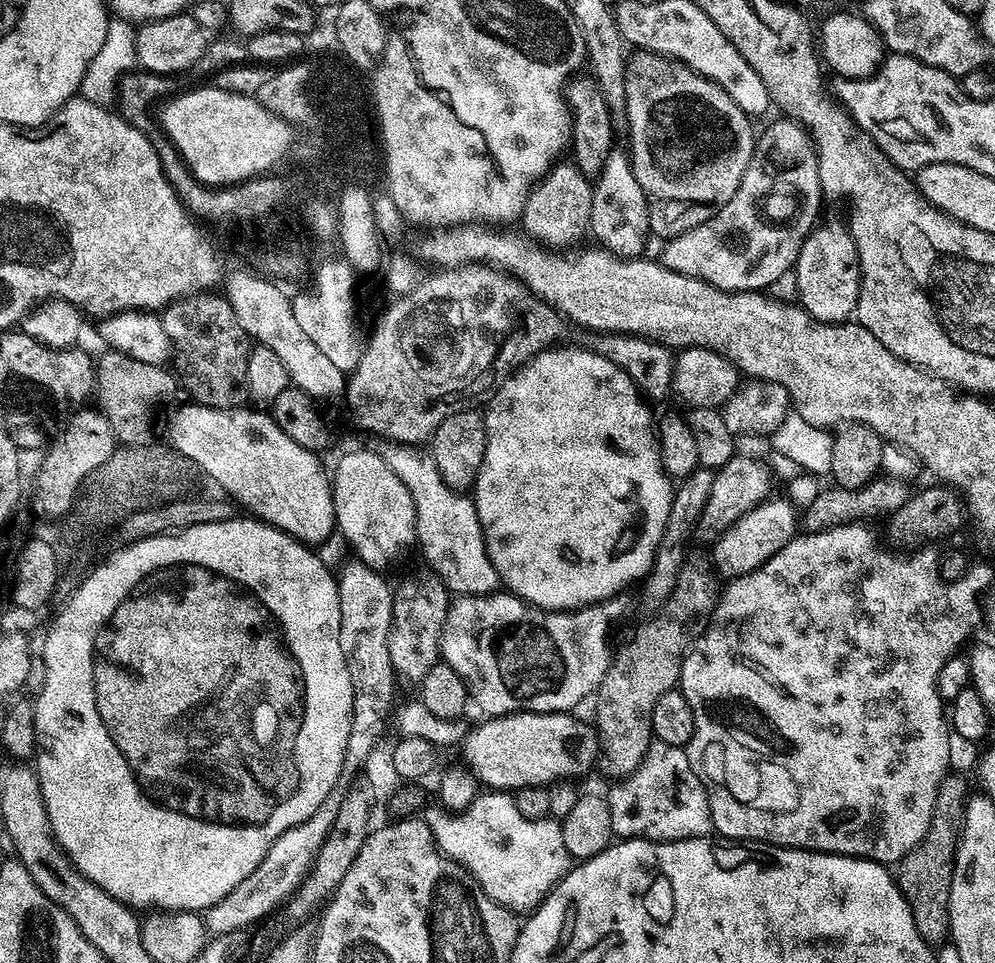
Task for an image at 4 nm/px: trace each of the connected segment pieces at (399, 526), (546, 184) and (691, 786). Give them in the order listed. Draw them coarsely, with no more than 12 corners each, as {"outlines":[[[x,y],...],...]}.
{"outlines":[[[377,451],[332,472],[336,525],[384,570],[416,539],[413,498]],[[557,163],[529,192],[523,231],[548,250],[590,232],[593,181]],[[653,739],[606,792],[617,837],[713,835],[685,749]]]}

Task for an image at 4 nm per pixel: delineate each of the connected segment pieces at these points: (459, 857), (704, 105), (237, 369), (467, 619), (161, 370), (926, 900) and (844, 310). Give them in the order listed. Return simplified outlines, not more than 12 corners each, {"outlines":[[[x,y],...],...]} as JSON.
{"outlines":[[[507,791],[429,807],[437,848],[490,899],[539,908],[568,873],[560,824]],[[658,52],[627,57],[632,173],[653,237],[734,198],[753,121]],[[227,296],[163,309],[179,383],[211,408],[249,399],[254,347]],[[456,596],[439,655],[485,717],[571,713],[610,663],[613,598]],[[105,351],[98,407],[121,445],[153,443],[178,392],[167,367]],[[967,782],[938,786],[894,876],[925,942],[943,945]],[[847,227],[813,228],[794,271],[798,303],[853,319],[860,259]]]}

